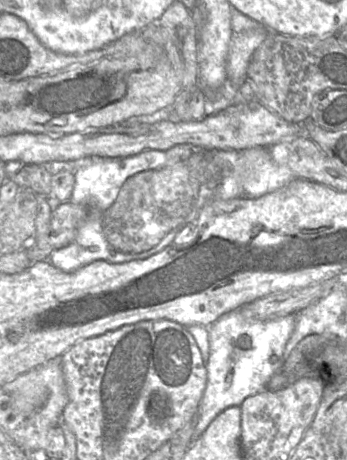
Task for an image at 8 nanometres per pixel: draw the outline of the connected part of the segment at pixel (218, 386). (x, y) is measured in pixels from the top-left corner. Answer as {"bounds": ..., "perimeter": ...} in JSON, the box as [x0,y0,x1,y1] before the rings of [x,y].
{"bounds":[193,309,297,440],"perimeter":[[[236,309],[221,316],[208,328],[207,384],[193,421],[193,440],[198,439],[222,411],[232,406],[240,406],[246,398],[266,389],[272,377],[282,369],[285,348],[295,329],[296,317],[297,314],[288,314],[267,321],[259,321],[246,317],[241,309]]]}

